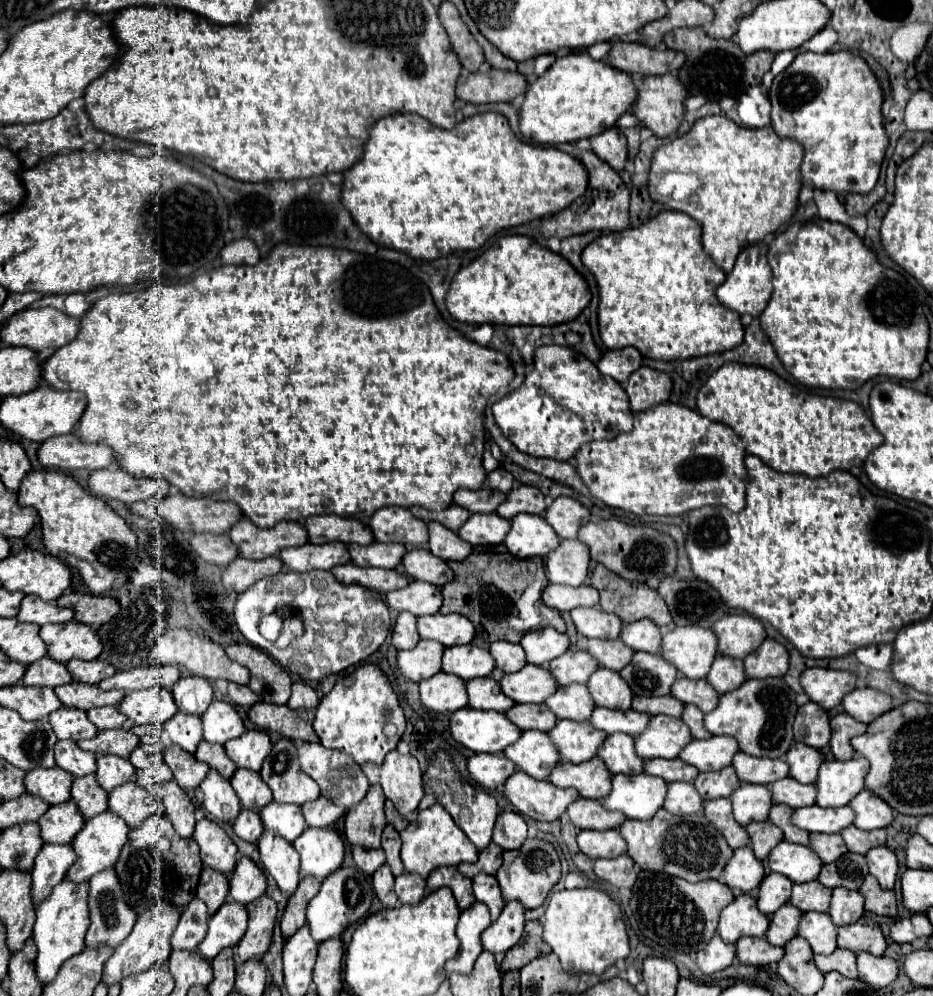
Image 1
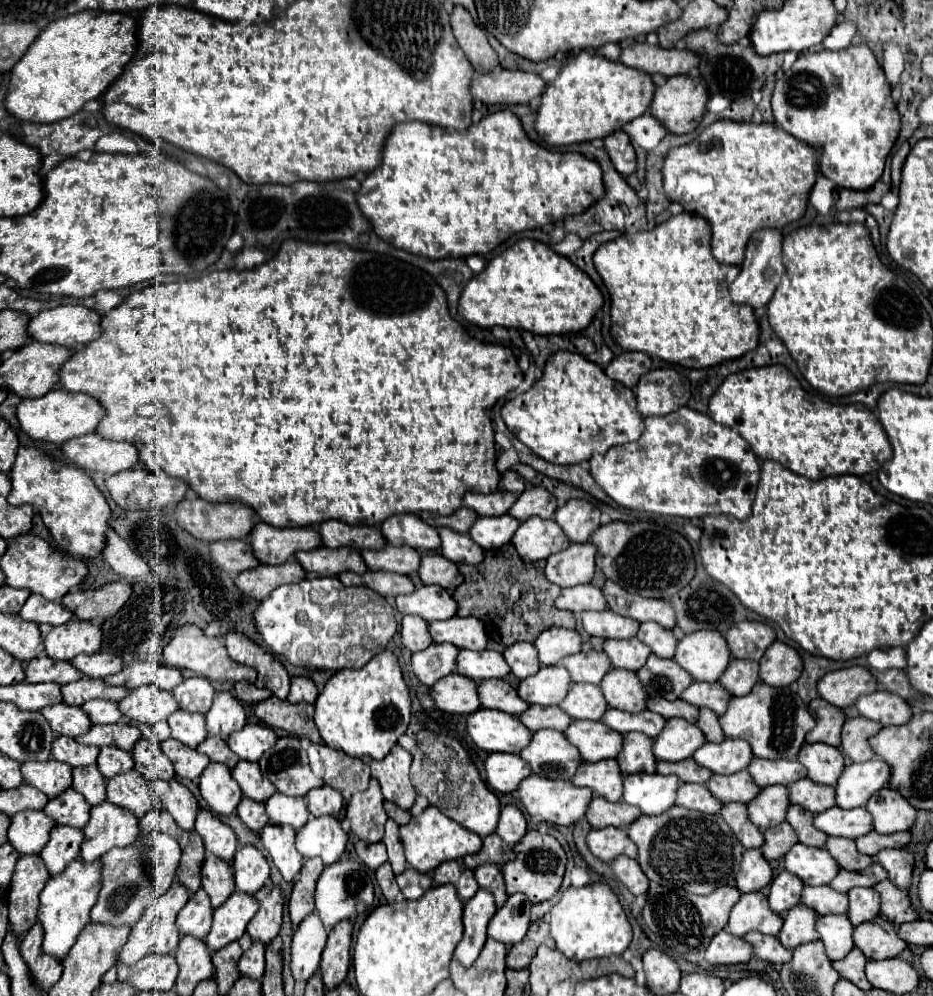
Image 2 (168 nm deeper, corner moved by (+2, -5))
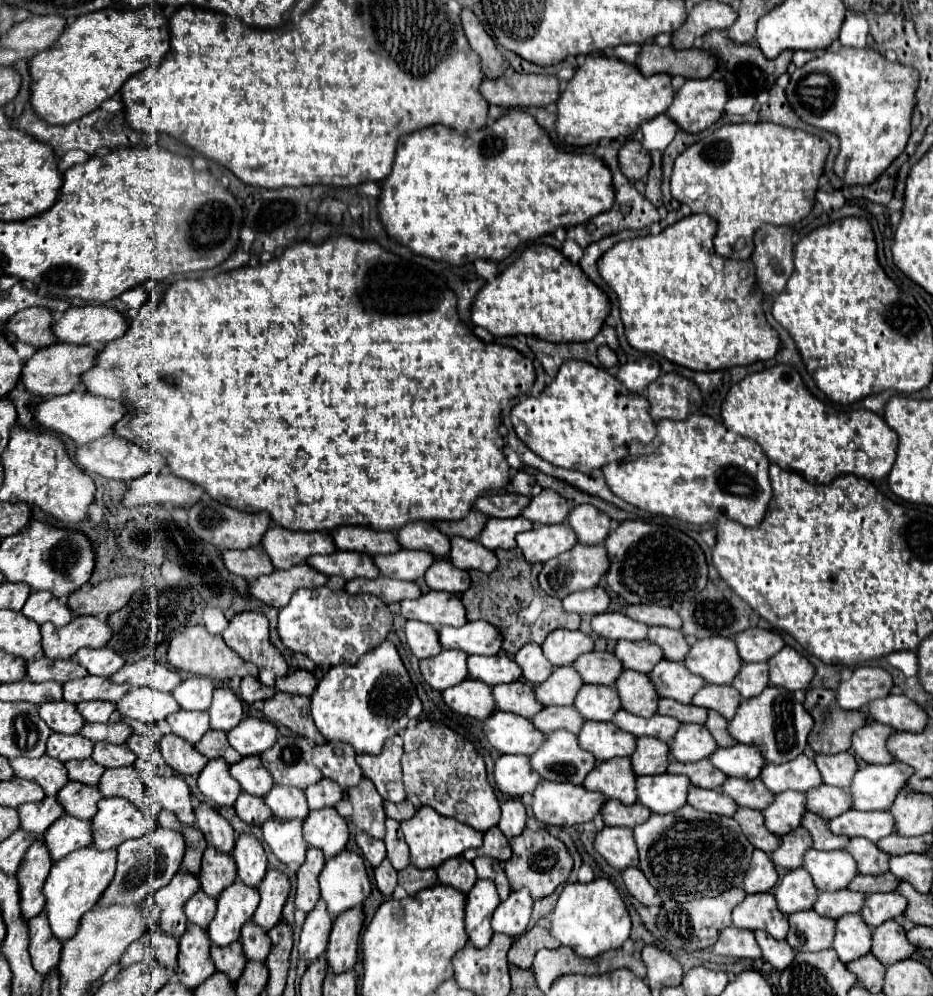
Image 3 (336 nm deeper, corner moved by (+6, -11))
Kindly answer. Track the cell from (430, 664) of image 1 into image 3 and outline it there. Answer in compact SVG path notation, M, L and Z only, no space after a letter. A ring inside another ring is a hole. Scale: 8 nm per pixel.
M444 649L436 657L422 659L420 671L432 689L444 691L452 685L462 683L468 677L466 659L468 659L468 655L464 651L446 651Z

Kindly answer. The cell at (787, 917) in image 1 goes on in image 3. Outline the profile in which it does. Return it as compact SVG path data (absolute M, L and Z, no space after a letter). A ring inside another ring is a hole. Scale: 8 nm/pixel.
M800 911L790 917L790 931L786 935L788 945L794 951L822 951L832 947L834 919L826 919L816 911Z

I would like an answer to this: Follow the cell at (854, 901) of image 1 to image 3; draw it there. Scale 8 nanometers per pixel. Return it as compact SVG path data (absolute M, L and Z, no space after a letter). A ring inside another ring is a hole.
M872 893L866 895L862 917L870 927L878 927L882 921L894 919L906 911L906 899L898 893Z

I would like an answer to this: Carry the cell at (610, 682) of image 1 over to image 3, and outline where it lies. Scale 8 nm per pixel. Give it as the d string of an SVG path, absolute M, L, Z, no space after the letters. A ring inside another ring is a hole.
M622 671L616 681L616 689L622 701L622 709L640 715L652 717L658 709L658 693L648 675L638 675L638 671Z

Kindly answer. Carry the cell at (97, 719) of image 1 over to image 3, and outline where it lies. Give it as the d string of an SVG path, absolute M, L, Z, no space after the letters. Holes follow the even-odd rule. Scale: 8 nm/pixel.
M82 701L76 707L82 713L82 717L90 723L106 723L112 711L116 709L116 705L110 701Z

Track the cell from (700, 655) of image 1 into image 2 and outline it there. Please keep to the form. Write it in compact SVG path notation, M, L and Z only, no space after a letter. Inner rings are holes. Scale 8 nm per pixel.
M698 631L684 635L676 645L674 661L690 673L694 681L718 681L718 677L724 673L726 663L730 661L730 649L726 645L726 639L718 631Z

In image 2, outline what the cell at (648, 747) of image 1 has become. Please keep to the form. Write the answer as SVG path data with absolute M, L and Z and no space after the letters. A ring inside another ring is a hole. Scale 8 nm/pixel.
M668 719L662 733L654 739L656 761L682 761L692 757L692 753L706 743L704 735L694 723L686 719Z

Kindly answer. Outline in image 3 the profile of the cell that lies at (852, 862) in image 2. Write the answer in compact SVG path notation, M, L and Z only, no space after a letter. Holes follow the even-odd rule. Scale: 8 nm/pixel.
M852 837L846 851L852 853L852 857L858 863L858 871L862 875L882 875L888 871L890 857L878 849L876 843L862 837Z

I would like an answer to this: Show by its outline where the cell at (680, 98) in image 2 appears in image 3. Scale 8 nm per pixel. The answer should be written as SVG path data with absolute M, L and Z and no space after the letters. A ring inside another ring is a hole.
M688 79L686 85L674 95L666 113L678 123L680 129L698 133L714 125L726 113L726 101L726 85L720 79Z

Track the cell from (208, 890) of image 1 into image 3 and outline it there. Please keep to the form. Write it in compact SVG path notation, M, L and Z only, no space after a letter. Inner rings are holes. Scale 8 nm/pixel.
M208 847L198 877L202 883L202 891L206 891L212 897L218 897L222 889L226 889L230 883L236 881L234 859L214 847Z

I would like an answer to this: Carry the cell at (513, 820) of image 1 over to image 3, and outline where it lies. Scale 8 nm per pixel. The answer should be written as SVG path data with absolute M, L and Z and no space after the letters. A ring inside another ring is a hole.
M508 799L502 805L502 817L500 817L498 827L510 839L510 837L516 837L522 833L524 823L526 823L526 809L524 809L522 801L520 799Z

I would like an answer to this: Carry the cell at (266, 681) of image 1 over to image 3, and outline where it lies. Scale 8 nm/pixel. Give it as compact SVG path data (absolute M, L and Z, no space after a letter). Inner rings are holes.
M248 613L234 617L222 631L224 641L244 659L260 669L260 681L274 687L278 675L288 673L288 665L280 651L270 643L268 619L260 613Z

